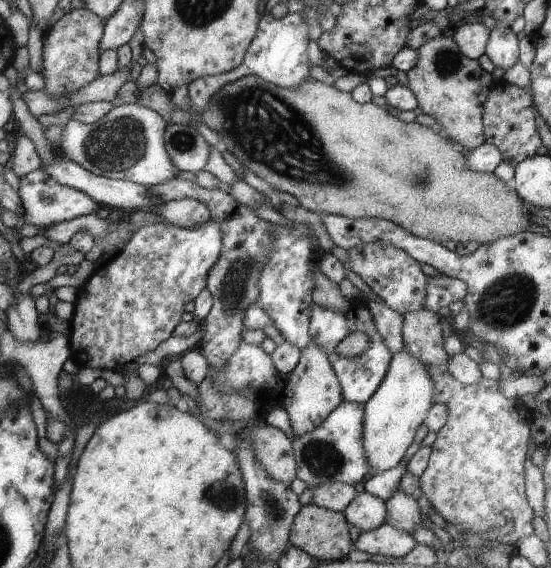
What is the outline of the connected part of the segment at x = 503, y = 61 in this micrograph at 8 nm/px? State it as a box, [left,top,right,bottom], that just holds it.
[486,26,519,72]

